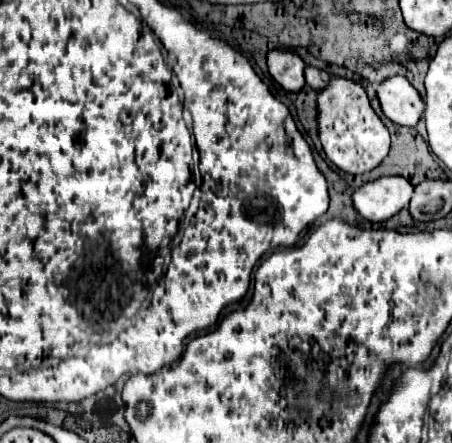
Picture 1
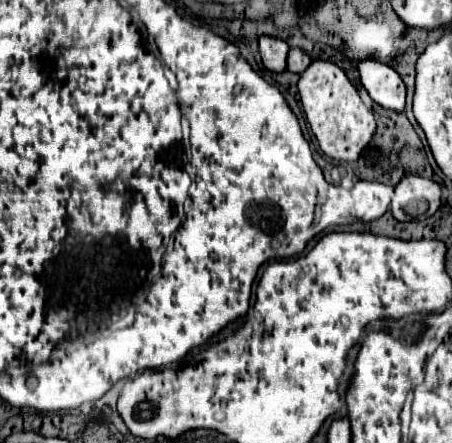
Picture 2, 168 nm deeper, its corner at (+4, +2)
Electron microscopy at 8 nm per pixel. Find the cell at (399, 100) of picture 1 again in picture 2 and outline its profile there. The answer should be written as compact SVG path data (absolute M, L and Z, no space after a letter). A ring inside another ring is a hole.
M368 58L358 62L360 82L368 90L370 98L386 110L404 112L406 106L406 84L402 82L400 74L390 66Z

